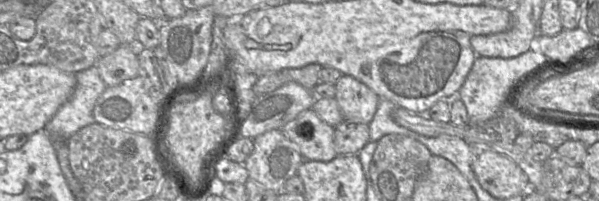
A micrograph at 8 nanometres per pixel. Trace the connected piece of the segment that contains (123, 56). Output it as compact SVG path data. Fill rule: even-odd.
M122 45L113 53L100 58L96 66L108 87L118 86L139 76L139 58L128 45Z

